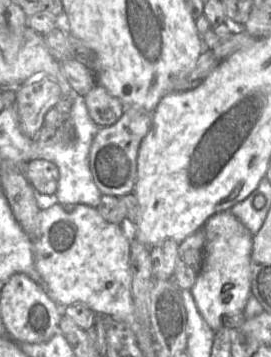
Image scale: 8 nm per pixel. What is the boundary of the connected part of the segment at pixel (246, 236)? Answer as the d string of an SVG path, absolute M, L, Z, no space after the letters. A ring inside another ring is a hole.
M219 212L203 226L205 246L201 271L191 288L199 313L214 331L224 326L224 320L244 311L251 295L251 252L253 235L230 212Z

